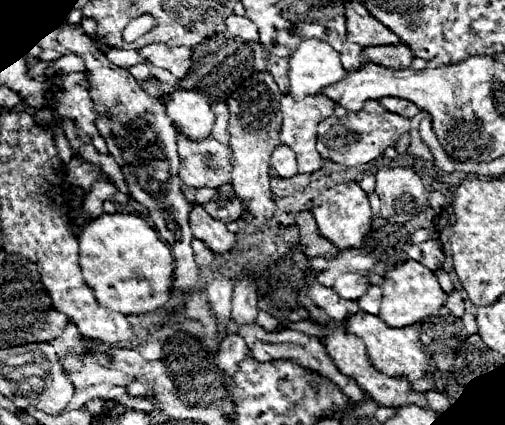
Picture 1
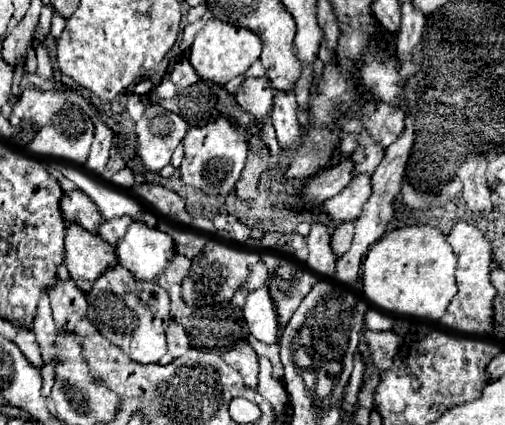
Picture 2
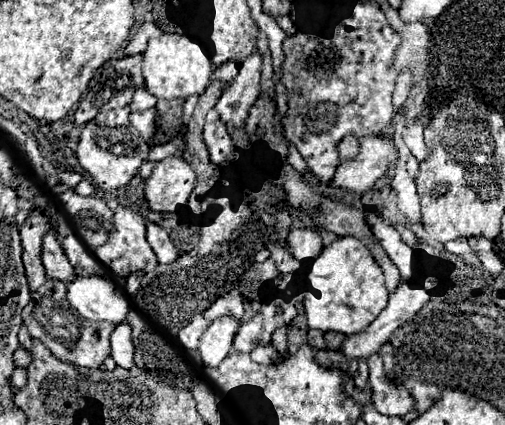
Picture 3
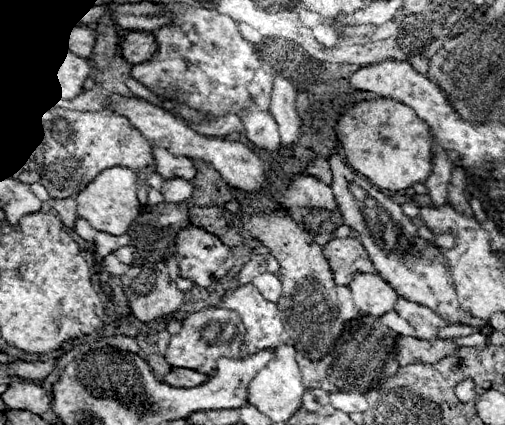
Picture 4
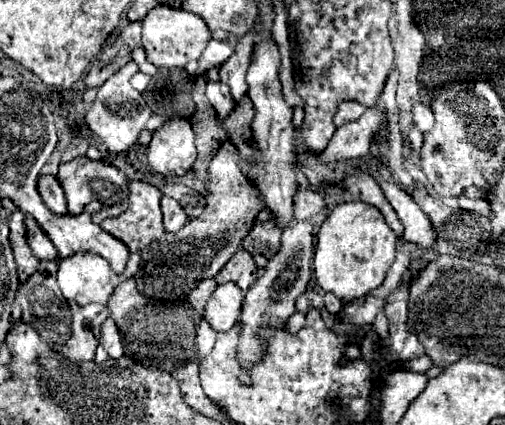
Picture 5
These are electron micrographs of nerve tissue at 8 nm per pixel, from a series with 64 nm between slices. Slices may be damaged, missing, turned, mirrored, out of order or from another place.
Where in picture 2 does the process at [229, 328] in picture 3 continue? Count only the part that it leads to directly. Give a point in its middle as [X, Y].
[258, 314]

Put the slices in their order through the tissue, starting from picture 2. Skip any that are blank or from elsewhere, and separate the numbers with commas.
2, 1, 4, 5, 3

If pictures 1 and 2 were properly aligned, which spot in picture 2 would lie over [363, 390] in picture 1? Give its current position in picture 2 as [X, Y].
[325, 10]

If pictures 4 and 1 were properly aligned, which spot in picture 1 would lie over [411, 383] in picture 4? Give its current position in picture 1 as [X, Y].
[180, 30]

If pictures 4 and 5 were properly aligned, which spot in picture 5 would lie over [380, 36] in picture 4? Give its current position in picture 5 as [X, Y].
[446, 198]

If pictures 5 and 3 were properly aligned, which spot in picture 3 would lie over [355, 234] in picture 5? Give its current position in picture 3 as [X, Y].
[345, 276]

